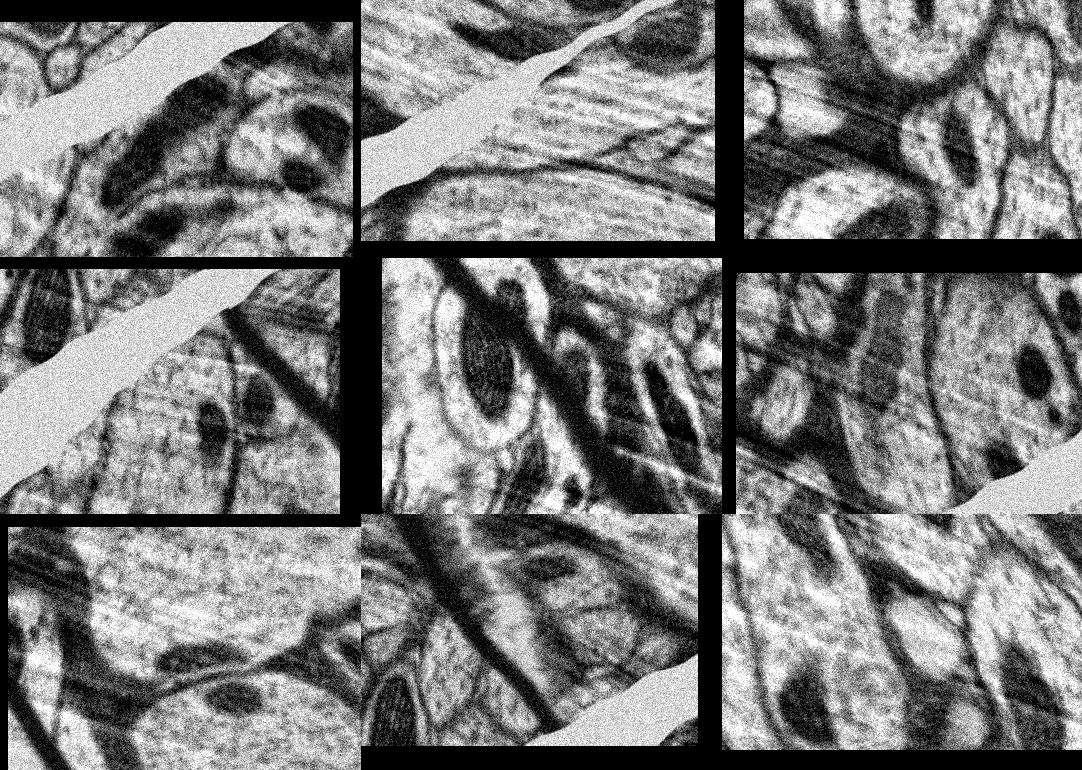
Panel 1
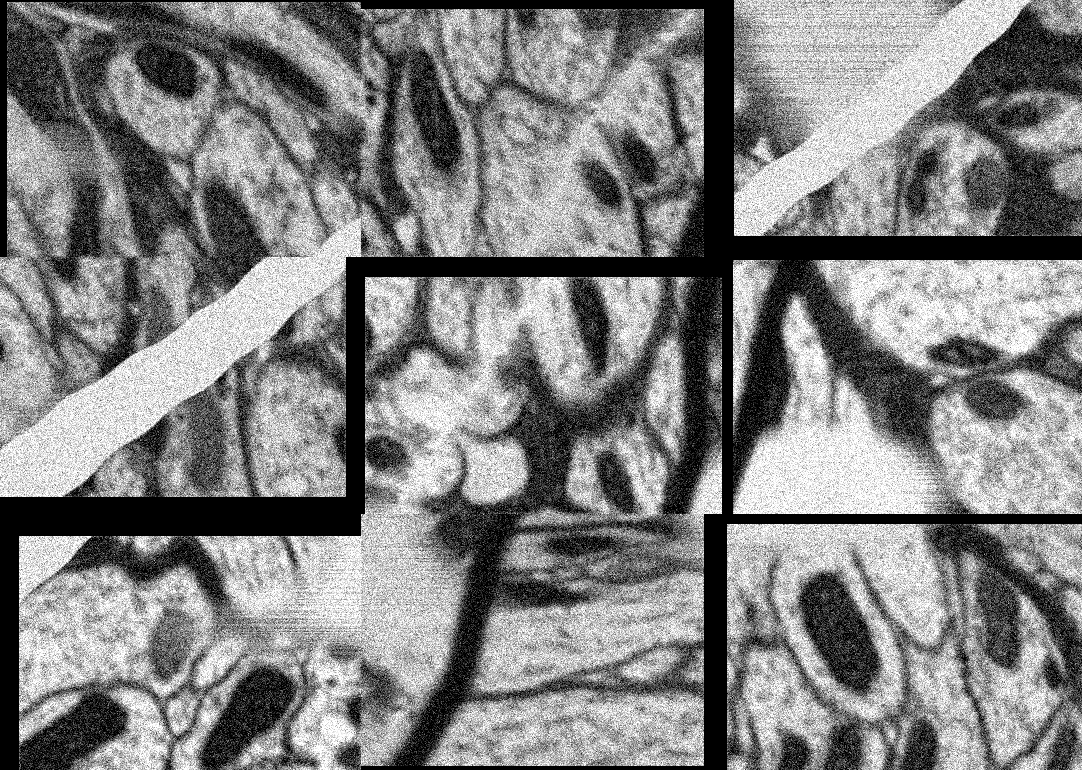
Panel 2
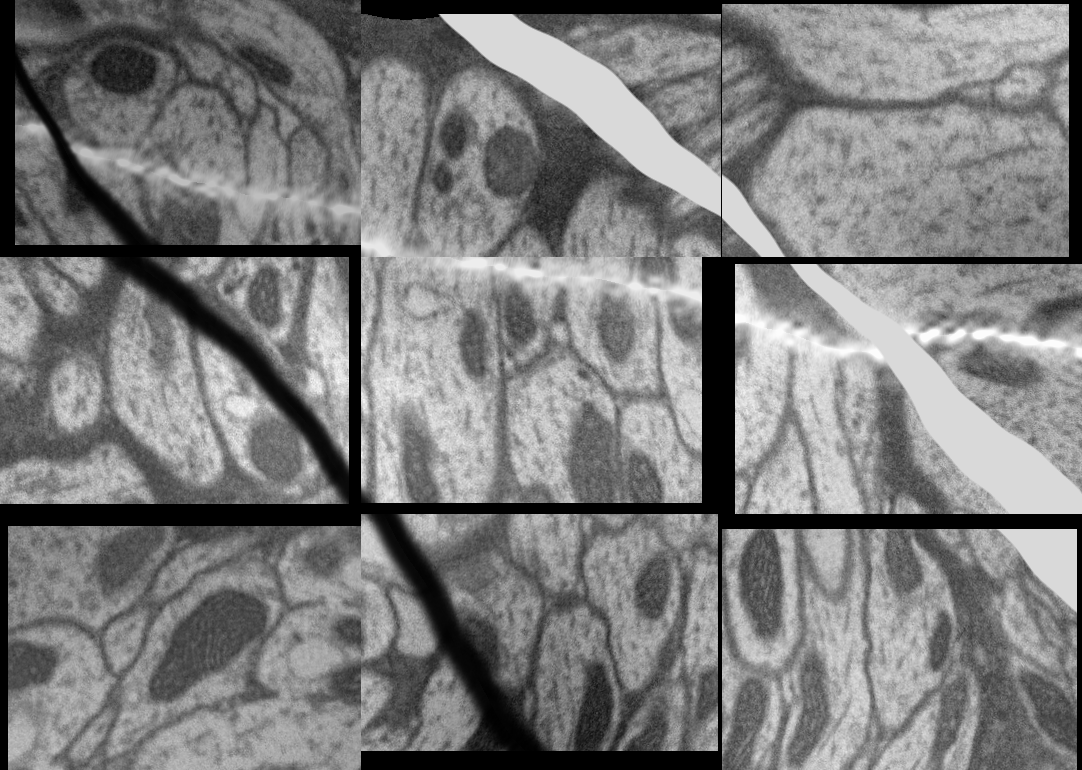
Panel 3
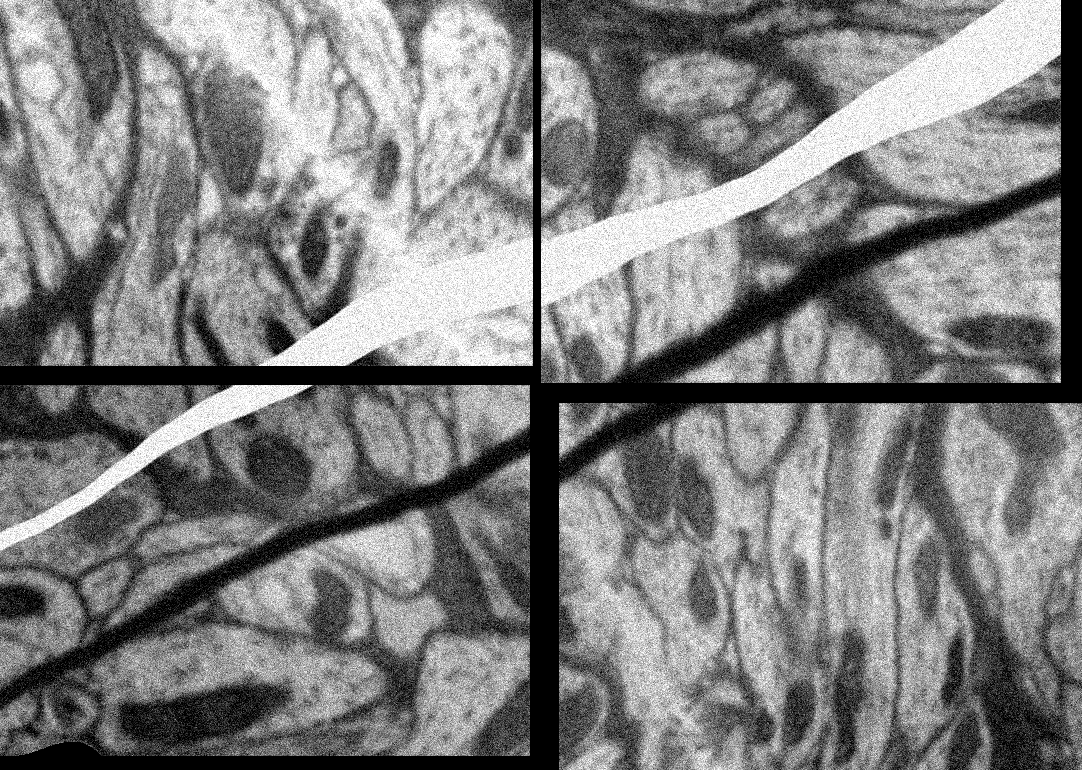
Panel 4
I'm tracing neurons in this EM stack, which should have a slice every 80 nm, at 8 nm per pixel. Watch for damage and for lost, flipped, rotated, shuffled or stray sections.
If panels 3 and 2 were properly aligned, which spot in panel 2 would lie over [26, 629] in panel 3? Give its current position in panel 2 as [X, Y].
[104, 681]

